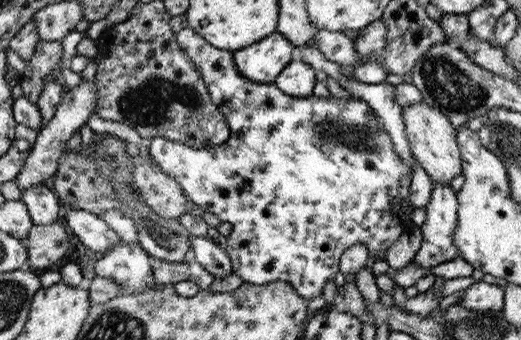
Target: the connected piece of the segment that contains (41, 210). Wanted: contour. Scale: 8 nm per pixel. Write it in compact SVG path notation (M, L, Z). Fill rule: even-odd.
M50 183L35 184L22 194L21 200L27 205L31 221L35 225L51 225L57 220L59 197Z

